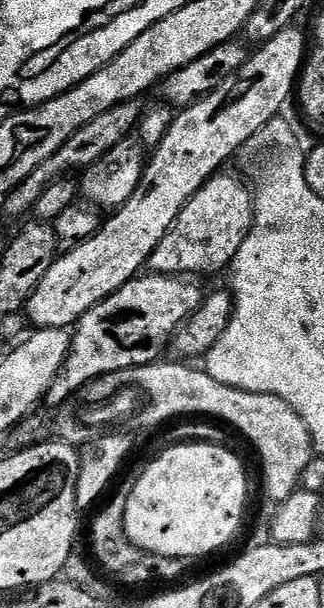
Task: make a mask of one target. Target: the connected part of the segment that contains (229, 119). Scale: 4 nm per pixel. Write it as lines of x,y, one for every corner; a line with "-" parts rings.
289,27
283,29
283,31
278,35
274,35
274,39
270,39
265,45
259,46
259,48
255,50
256,53
253,52
251,56
249,56
248,60
244,62
244,65
242,67
238,67
238,71
234,71
234,75
230,75
230,79
226,79
221,85
218,86
218,88
207,93
206,96
200,98
199,101
195,101
193,105
189,105
187,109
175,114
172,121
172,126
170,126
169,130
166,131
165,137
162,139
160,145
157,146
151,156
147,158
144,167
144,174
138,183
138,191
134,191
134,195
130,195
128,202
120,209
115,210
115,212
109,216
112,218
110,218
109,221
107,218
107,220
101,224
100,230
98,230
98,232
96,232
96,234
94,234
90,239
86,239
78,247
61,252
59,256
57,256
56,262
50,267
50,271
46,271
46,275
40,280
38,287
30,295
30,299
28,300
26,306
26,317
31,324
33,321
33,326
35,326
36,329
68,329
69,327
75,326
80,317
82,315
86,315
86,311
90,311
98,303
102,303
110,295
114,295
125,283
127,283
127,281
130,281
133,277
137,276
137,274
139,274
141,270
147,266
150,255
154,251
154,247
158,247
158,243
162,243
162,239
166,235
166,231
170,231
170,227
174,223
174,219
178,219
178,215
182,211
182,207
186,207
188,200
192,198
192,196
195,195
196,192
199,191
200,188
209,181
209,179
211,179
211,177
215,177
217,173
221,172
221,170
227,166
224,164
226,164
227,161
230,160
231,157
234,156
235,153
247,143
247,141
249,144
249,142
255,138
256,134
259,133
260,130
265,129
270,122
277,120
277,118
281,116
280,108
287,103
288,96
290,96
291,93
293,96
294,90
297,88
300,70
306,56
305,30
303,33
302,30
296,28
297,27

